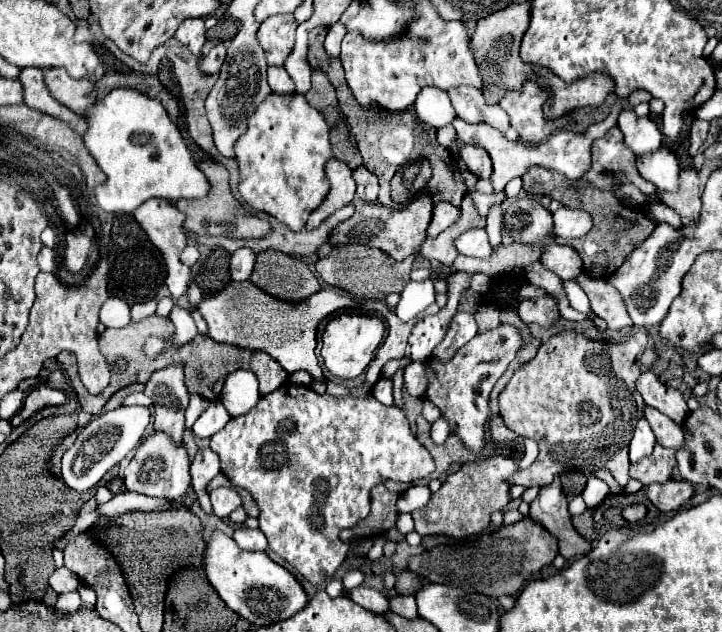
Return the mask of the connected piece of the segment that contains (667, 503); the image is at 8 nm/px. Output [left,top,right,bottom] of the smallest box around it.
[647,479,693,513]

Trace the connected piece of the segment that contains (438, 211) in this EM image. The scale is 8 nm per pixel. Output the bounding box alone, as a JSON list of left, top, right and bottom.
[427,201,461,237]

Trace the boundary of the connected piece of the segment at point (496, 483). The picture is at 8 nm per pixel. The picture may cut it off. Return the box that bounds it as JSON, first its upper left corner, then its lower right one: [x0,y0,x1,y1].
[411,417,539,539]

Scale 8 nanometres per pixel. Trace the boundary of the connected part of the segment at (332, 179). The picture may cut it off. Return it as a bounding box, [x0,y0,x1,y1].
[305,159,355,229]

